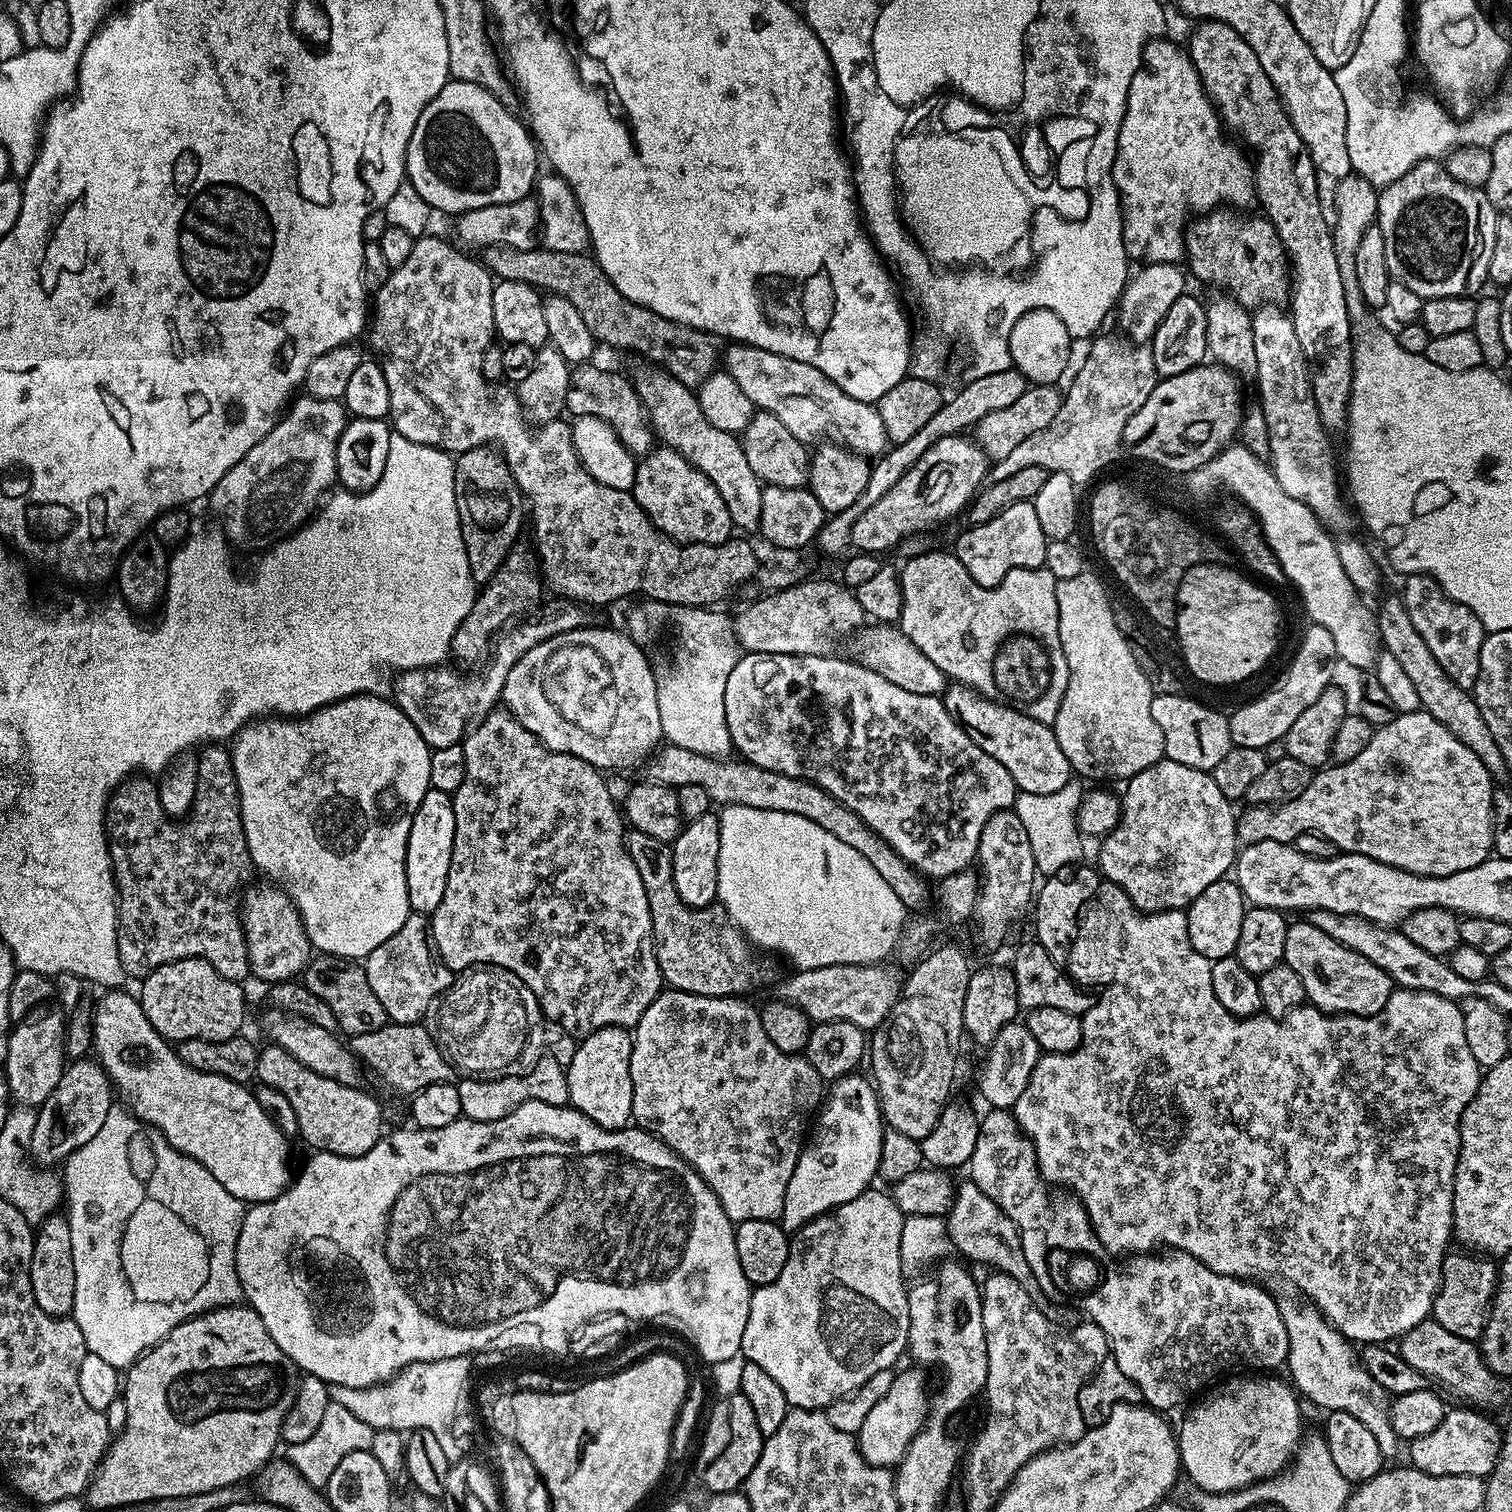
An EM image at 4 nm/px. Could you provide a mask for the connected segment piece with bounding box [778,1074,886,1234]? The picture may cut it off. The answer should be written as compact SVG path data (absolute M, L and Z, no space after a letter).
M860 1075L843 1076L827 1089L826 1099L815 1117L810 1139L801 1148L800 1157L794 1166L794 1174L790 1174L790 1183L786 1186L784 1212L780 1215L778 1223L789 1234L796 1233L815 1216L831 1212L833 1208L850 1202L850 1198L858 1198L858 1194L867 1192L877 1179L886 1125L884 1113L880 1111L880 1093L876 1091L875 1083L867 1075Z

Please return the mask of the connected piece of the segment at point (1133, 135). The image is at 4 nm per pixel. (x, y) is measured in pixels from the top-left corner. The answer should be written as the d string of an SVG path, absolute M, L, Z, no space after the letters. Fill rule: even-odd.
M1159 38L1150 40L1144 48L1143 63L1137 73L1134 74L1133 81L1130 82L1129 94L1125 104L1125 116L1122 118L1121 129L1118 130L1116 157L1112 163L1114 186L1120 195L1120 206L1124 209L1124 249L1126 250L1129 261L1136 262L1136 260L1140 260L1139 263L1141 265L1179 265L1185 259L1184 229L1186 227L1186 221L1189 219L1188 212L1192 212L1191 214L1203 214L1221 206L1231 206L1236 210L1244 210L1247 209L1244 207L1248 203L1253 203L1256 200L1254 164L1250 159L1249 153L1239 143L1233 142L1226 135L1225 129L1222 127L1220 113L1217 112L1215 104L1213 104L1211 98L1206 94L1206 90L1200 81L1198 70L1194 66L1192 59L1189 58L1187 51L1181 45L1179 48L1178 45L1171 44L1166 39Z

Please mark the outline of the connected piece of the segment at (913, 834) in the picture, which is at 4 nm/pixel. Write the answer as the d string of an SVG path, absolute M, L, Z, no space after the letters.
M744 652L739 662L734 666L734 670L730 670L730 678L726 682L726 726L728 727L727 739L732 739L732 744L737 748L739 755L745 761L754 766L762 766L762 770L774 770L778 774L790 774L790 778L802 778L809 780L811 784L817 784L822 790L826 790L826 794L830 794L838 802L842 802L842 806L846 806L850 810L854 810L854 814L858 814L858 818L862 818L862 822L866 826L870 826L870 830L874 830L874 834L878 834L878 838L882 838L892 847L897 854L916 869L921 876L925 878L939 878L949 876L950 874L958 874L965 871L969 867L968 864L977 859L976 851L978 850L978 842L982 834L982 826L986 826L986 822L990 822L990 818L996 812L1006 812L1013 807L1016 800L1018 789L1014 778L1010 778L1010 770L1006 770L1006 766L1002 766L1002 762L994 762L994 758L990 758L990 754L986 754L986 750L982 750L970 738L970 734L966 734L966 730L962 730L962 726L954 718L950 718L950 714L946 710L943 699L940 696L927 696L926 694L910 694L910 690L902 690L902 686L894 686L894 682L886 682L886 678L882 678L882 674L878 674L874 670L864 668L857 664L855 659L839 660L839 655L830 656L791 656L790 654L762 654L761 652Z

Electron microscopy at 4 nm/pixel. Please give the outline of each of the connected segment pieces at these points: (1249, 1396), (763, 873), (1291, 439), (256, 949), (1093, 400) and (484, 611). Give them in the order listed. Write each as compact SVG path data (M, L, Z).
M1236 1374L1233 1376L1236 1376L1233 1380L1221 1379L1211 1390L1205 1391L1195 1401L1197 1404L1185 1414L1180 1428L1178 1424L1180 1467L1183 1475L1185 1477L1188 1475L1192 1479L1193 1486L1200 1488L1196 1490L1201 1493L1238 1492L1242 1488L1259 1484L1262 1480L1271 1480L1272 1477L1279 1476L1295 1456L1302 1439L1301 1401L1298 1399L1296 1389L1287 1379L1279 1380L1276 1374Z
M730 804L721 807L720 818L720 865L718 866L718 890L716 899L722 905L733 924L748 937L757 949L765 948L765 953L781 952L793 965L793 969L821 968L822 966L838 966L839 964L879 964L887 961L888 955L893 955L894 949L900 943L900 932L904 929L906 909L902 898L890 890L886 878L854 850L854 846L846 846L830 830L822 830L818 822L810 822L810 818L802 818L802 814L786 814L782 810L758 810L742 804Z
M1261 304L1261 305L1260 305L1260 307L1259 307L1259 308L1257 308L1257 309L1255 309L1255 311L1253 311L1253 312L1252 312L1252 329L1253 329L1253 330L1254 330L1254 358L1258 358L1258 366L1257 366L1257 367L1256 367L1256 375L1255 375L1255 377L1254 377L1254 383L1256 383L1256 384L1257 384L1257 386L1258 386L1258 387L1260 387L1260 400L1258 400L1258 407L1259 407L1259 408L1260 408L1260 409L1261 409L1261 410L1263 410L1263 412L1264 412L1264 417L1265 417L1265 418L1266 418L1266 430L1267 430L1267 431L1268 431L1268 434L1269 434L1269 436L1270 436L1270 442L1269 442L1269 443L1268 443L1268 456L1269 456L1269 457L1270 457L1270 467L1271 467L1271 470L1272 470L1272 472L1273 472L1273 474L1274 474L1274 475L1276 475L1276 477L1277 477L1277 478L1278 478L1278 486L1282 486L1282 490L1286 490L1286 494L1287 494L1287 495L1288 495L1288 496L1289 496L1289 497L1290 497L1290 498L1298 498L1298 502L1302 502L1302 503L1303 503L1303 504L1304 504L1304 505L1305 505L1305 506L1307 506L1307 507L1308 507L1308 508L1309 508L1309 510L1310 510L1310 511L1312 511L1312 512L1313 512L1313 513L1314 513L1314 515L1315 515L1315 516L1316 516L1316 517L1318 517L1318 518L1319 518L1319 519L1320 519L1320 521L1321 521L1321 523L1322 523L1322 524L1323 524L1323 525L1324 525L1324 527L1325 527L1325 528L1326 528L1326 529L1328 529L1328 530L1331 530L1331 531L1332 531L1332 532L1333 532L1333 533L1336 533L1336 534L1344 534L1344 533L1347 533L1347 532L1348 532L1348 531L1349 531L1349 529L1351 529L1351 528L1348 528L1348 527L1350 527L1350 526L1351 526L1351 524L1352 524L1352 516L1353 516L1353 513L1352 513L1352 512L1351 512L1351 511L1350 511L1350 508L1349 508L1349 505L1348 505L1348 504L1347 504L1347 503L1346 503L1346 500L1345 500L1345 504L1346 504L1346 505L1344 505L1344 500L1343 500L1343 498L1342 498L1342 497L1340 497L1340 482L1341 482L1341 486L1342 486L1342 476L1341 476L1341 473L1340 473L1340 476L1339 476L1339 474L1338 474L1338 473L1336 473L1336 452L1335 452L1335 450L1334 450L1334 449L1332 449L1332 440L1333 440L1333 437L1332 437L1332 436L1331 436L1331 435L1330 435L1330 433L1328 433L1328 431L1326 431L1326 430L1325 430L1325 428L1324 428L1324 427L1323 427L1323 426L1322 426L1322 418L1318 418L1318 406L1317 406L1317 405L1316 405L1316 403L1315 403L1315 402L1314 402L1314 394L1313 394L1313 393L1312 393L1312 383L1311 383L1311 382L1310 382L1310 378L1309 378L1309 377L1308 377L1308 360L1307 360L1307 359L1306 359L1306 357L1304 357L1304 355L1303 355L1303 354L1302 354L1302 345L1301 345L1301 344L1299 344L1299 342L1298 342L1298 334L1294 334L1294 322L1293 322L1293 321L1292 321L1292 318L1291 318L1291 315L1289 315L1289 313L1288 313L1288 312L1287 312L1287 311L1284 311L1284 312L1282 312L1282 311L1284 311L1284 310L1283 310L1283 309L1282 309L1282 308L1281 308L1281 307L1278 307L1278 306L1277 306L1277 305L1274 305L1274 304Z
M271 882L263 883L253 883L242 896L242 923L248 947L248 967L251 975L260 980L288 982L299 977L308 967L314 949L308 940L300 911L288 893Z
M1099 336L1091 341L1084 365L1063 393L1054 422L1046 430L1030 434L1006 458L995 461L988 469L989 481L1002 482L1017 470L1042 466L1048 473L1066 474L1077 486L1084 486L1122 452L1126 422L1142 410L1142 402L1150 398L1158 377L1151 347L1128 338Z
M524 542L516 543L510 554L506 554L506 562L498 566L498 574L494 574L494 578L490 578L487 584L479 589L470 614L466 614L462 626L458 626L452 639L450 656L453 661L461 660L464 664L472 664L480 659L483 661L497 633L507 629L515 621L512 620L515 616L523 617L533 607L532 600L541 599L539 596L542 580L538 575L538 556L529 548Z

